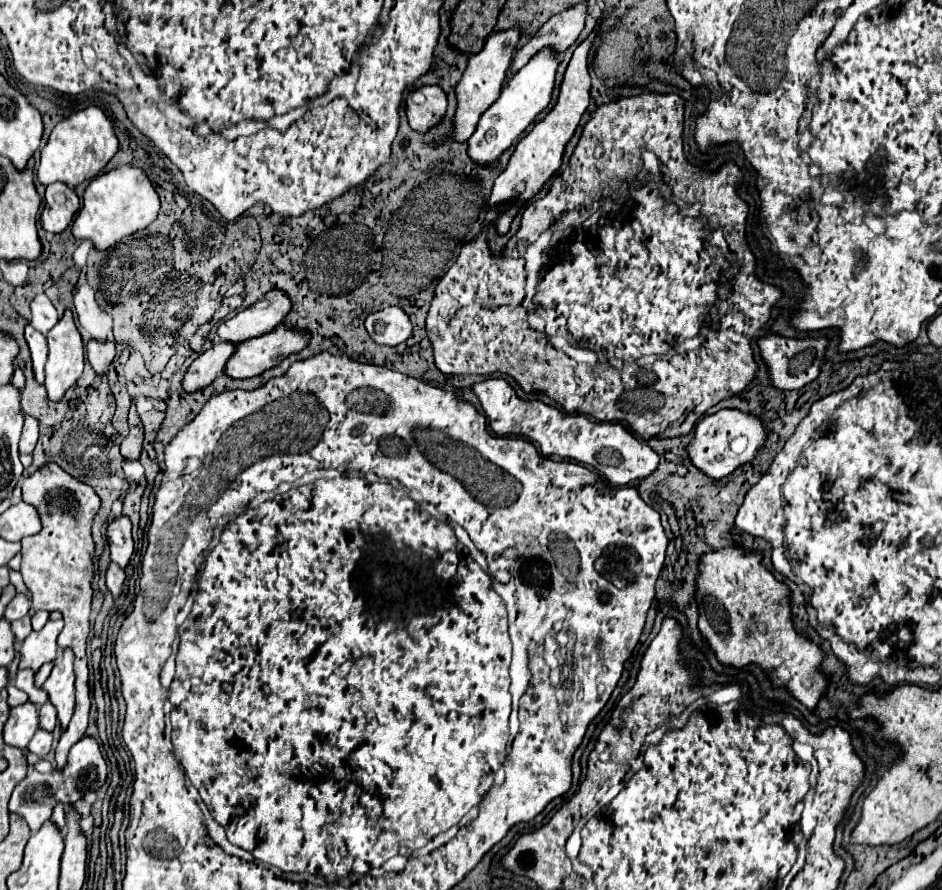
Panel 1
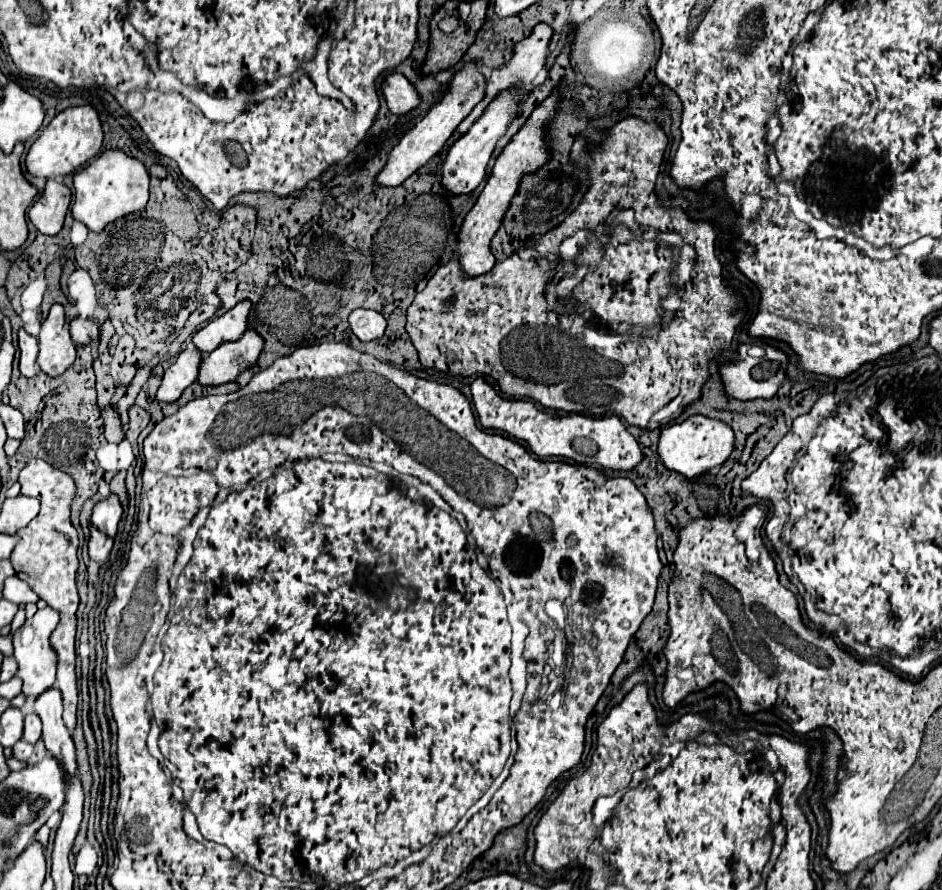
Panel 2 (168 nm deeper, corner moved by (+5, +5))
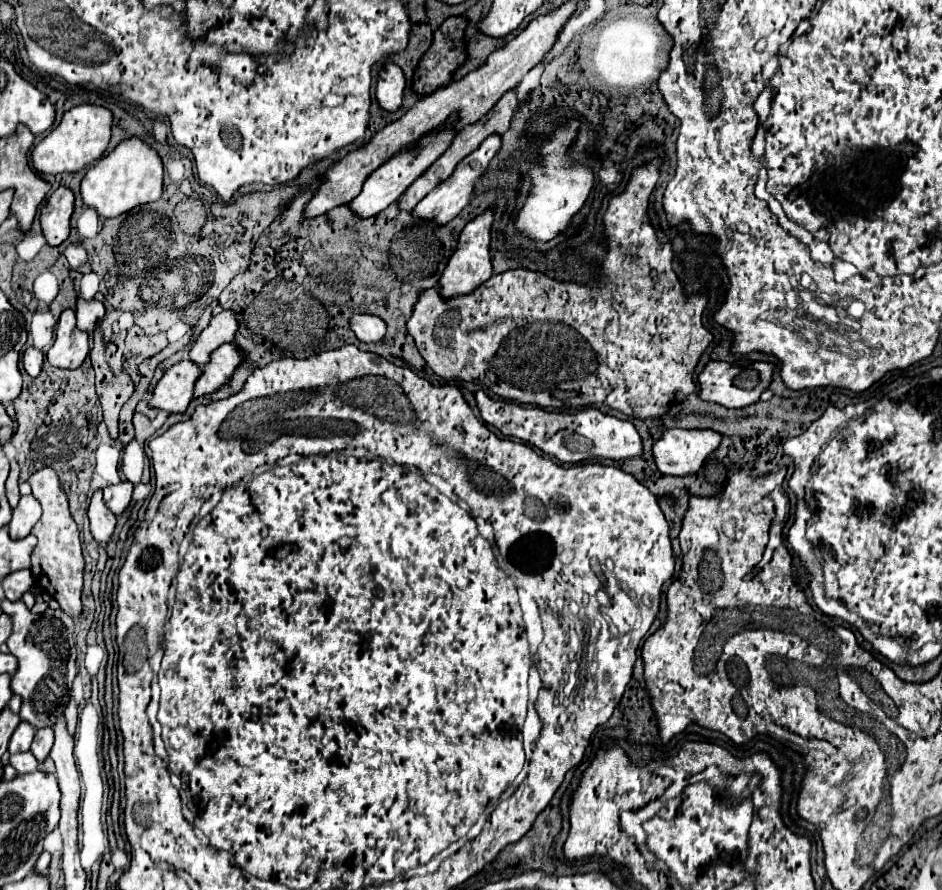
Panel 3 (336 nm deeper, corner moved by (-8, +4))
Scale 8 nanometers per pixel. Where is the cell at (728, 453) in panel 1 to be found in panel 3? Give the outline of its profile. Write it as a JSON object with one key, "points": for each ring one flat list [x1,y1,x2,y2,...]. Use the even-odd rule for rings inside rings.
{"points":[[668,429,652,447,658,471,678,477,698,473,722,439,714,429]]}

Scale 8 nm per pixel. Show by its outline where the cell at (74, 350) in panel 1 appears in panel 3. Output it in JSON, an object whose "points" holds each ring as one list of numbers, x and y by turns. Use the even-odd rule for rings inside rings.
{"points":[[62,311,56,325,56,341,46,353,46,359,60,369,78,369,86,359,88,351,88,333,76,327,74,311]]}

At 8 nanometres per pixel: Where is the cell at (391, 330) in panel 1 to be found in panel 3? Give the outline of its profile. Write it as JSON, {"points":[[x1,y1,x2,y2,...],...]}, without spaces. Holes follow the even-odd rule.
{"points":[[360,313,350,319,350,329,356,333,356,337,364,343,382,341,386,335,386,323,378,315]]}

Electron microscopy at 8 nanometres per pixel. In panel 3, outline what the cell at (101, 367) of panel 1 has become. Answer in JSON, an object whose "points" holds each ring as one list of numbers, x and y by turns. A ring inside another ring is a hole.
{"points":[[78,299,76,307,76,319,78,319,78,329,84,333,92,333,102,325,102,319,106,315,106,309,100,301,84,301]]}

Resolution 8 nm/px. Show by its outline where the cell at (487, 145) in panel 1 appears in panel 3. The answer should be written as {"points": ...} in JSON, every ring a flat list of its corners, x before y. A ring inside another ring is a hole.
{"points":[[492,133,492,137,486,137,486,139,482,141,482,145,480,145,476,151,472,151,470,155,466,155,466,157,458,163,456,171,454,171,444,183,440,183,436,189,432,189,432,191,414,207,414,211,412,211,414,217,428,219,428,221,434,221,434,223,438,223,438,225,444,225,444,223,452,221,452,219,470,203,478,179,486,173,486,169,488,169,492,157,500,151,500,145,502,145,502,137,500,137,498,133]]}

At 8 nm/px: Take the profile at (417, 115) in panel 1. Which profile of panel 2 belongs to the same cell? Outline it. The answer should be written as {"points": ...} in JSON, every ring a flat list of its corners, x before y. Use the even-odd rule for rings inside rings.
{"points":[[391,72,381,84,381,92,387,102,387,108,397,116,403,116,415,106,419,106,419,94,403,74]]}

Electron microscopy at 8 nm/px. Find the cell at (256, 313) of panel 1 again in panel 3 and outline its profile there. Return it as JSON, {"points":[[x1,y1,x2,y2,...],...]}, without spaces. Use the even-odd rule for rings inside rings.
{"points":[[222,311,212,317,210,325,200,333,190,349,190,359,198,365,206,365,210,361,210,353,224,343,232,343,238,331,238,319,234,311]]}

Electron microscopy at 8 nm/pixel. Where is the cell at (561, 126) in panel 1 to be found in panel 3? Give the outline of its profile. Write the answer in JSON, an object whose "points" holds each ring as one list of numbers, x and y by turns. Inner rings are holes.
{"points":[[488,207,482,215,474,217,472,221,466,223,466,227,460,233,460,241,456,251,452,253,442,277,440,277,440,287,442,287,442,295,444,297,456,297,456,295,464,295,464,293,472,293,472,289,476,289,478,285,482,285,484,281,488,281,494,275,492,269,492,257,490,257,490,229,492,229,492,221,494,221,494,207]]}

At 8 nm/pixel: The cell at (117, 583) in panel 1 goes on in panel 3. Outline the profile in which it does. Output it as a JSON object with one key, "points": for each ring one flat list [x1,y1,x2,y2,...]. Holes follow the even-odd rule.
{"points":[[96,491,92,495,92,501,90,501,90,507,88,507,88,519,90,519,90,531,92,531,92,537,96,539,98,545,106,547,114,535,114,529,116,529,116,517,114,513,104,507,104,501,102,501,102,491]]}

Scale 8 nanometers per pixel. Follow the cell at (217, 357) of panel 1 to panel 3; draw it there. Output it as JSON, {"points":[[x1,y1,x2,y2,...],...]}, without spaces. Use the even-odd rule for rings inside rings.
{"points":[[180,361,172,365,164,377,154,387,154,397,150,399,150,407,162,409,166,413,184,413,192,393,194,383,200,377,202,369,194,361]]}

